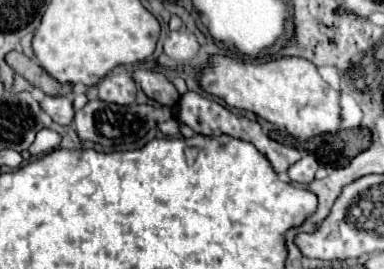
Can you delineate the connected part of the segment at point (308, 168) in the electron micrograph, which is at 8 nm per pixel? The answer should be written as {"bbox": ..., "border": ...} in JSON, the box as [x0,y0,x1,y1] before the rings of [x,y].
{"bbox":[289,155,317,183],"border":[[[305,155],[301,161],[291,165],[289,169],[289,179],[293,183],[311,183],[317,173],[317,161],[313,155]]]}

